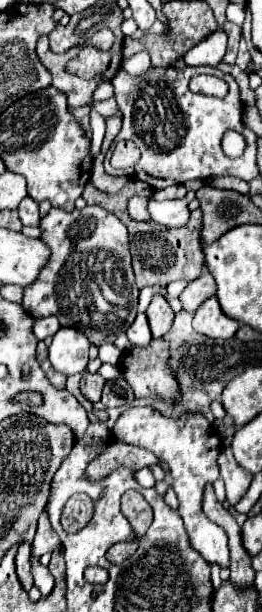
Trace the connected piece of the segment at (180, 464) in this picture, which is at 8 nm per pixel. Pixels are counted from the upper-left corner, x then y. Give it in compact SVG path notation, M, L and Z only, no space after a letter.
M145 405L145 407L129 407L125 413L121 413L113 427L113 435L119 441L149 449L151 453L157 455L157 459L167 467L167 473L173 479L173 489L179 499L179 515L183 517L191 545L203 555L207 563L219 563L221 567L227 567L229 565L227 535L219 525L209 521L201 509L205 487L219 479L217 457L223 447L221 437L213 433L211 423L207 423L203 415L191 415L191 413L181 415L179 419L165 417L157 409Z

